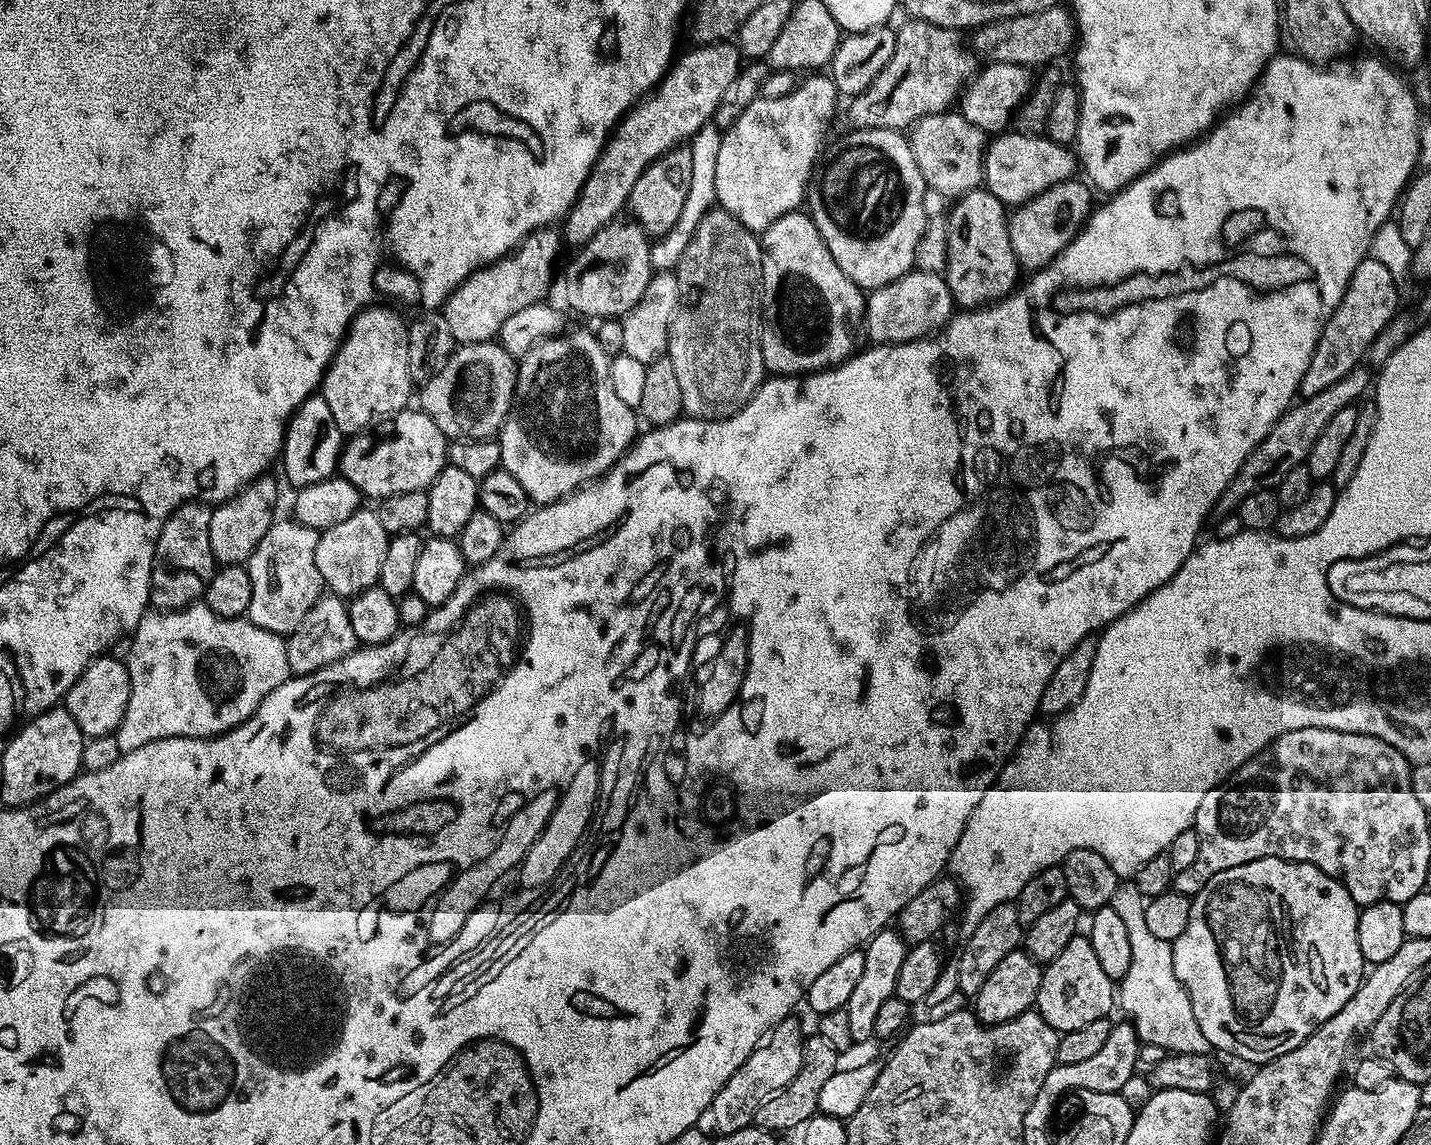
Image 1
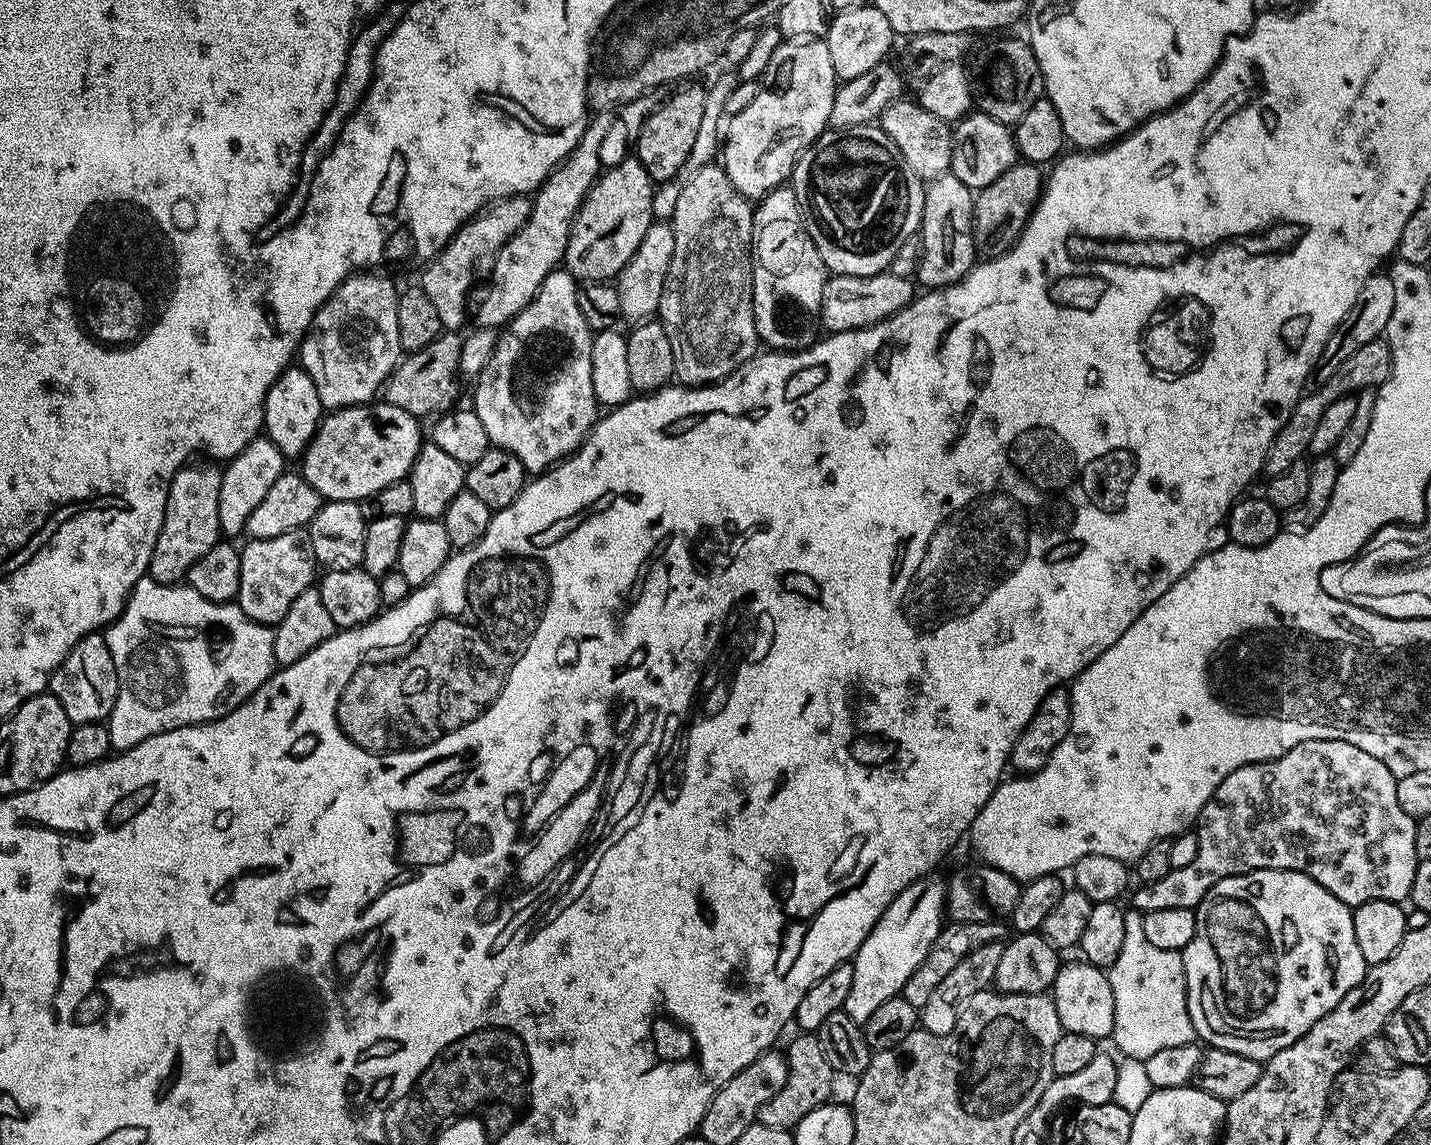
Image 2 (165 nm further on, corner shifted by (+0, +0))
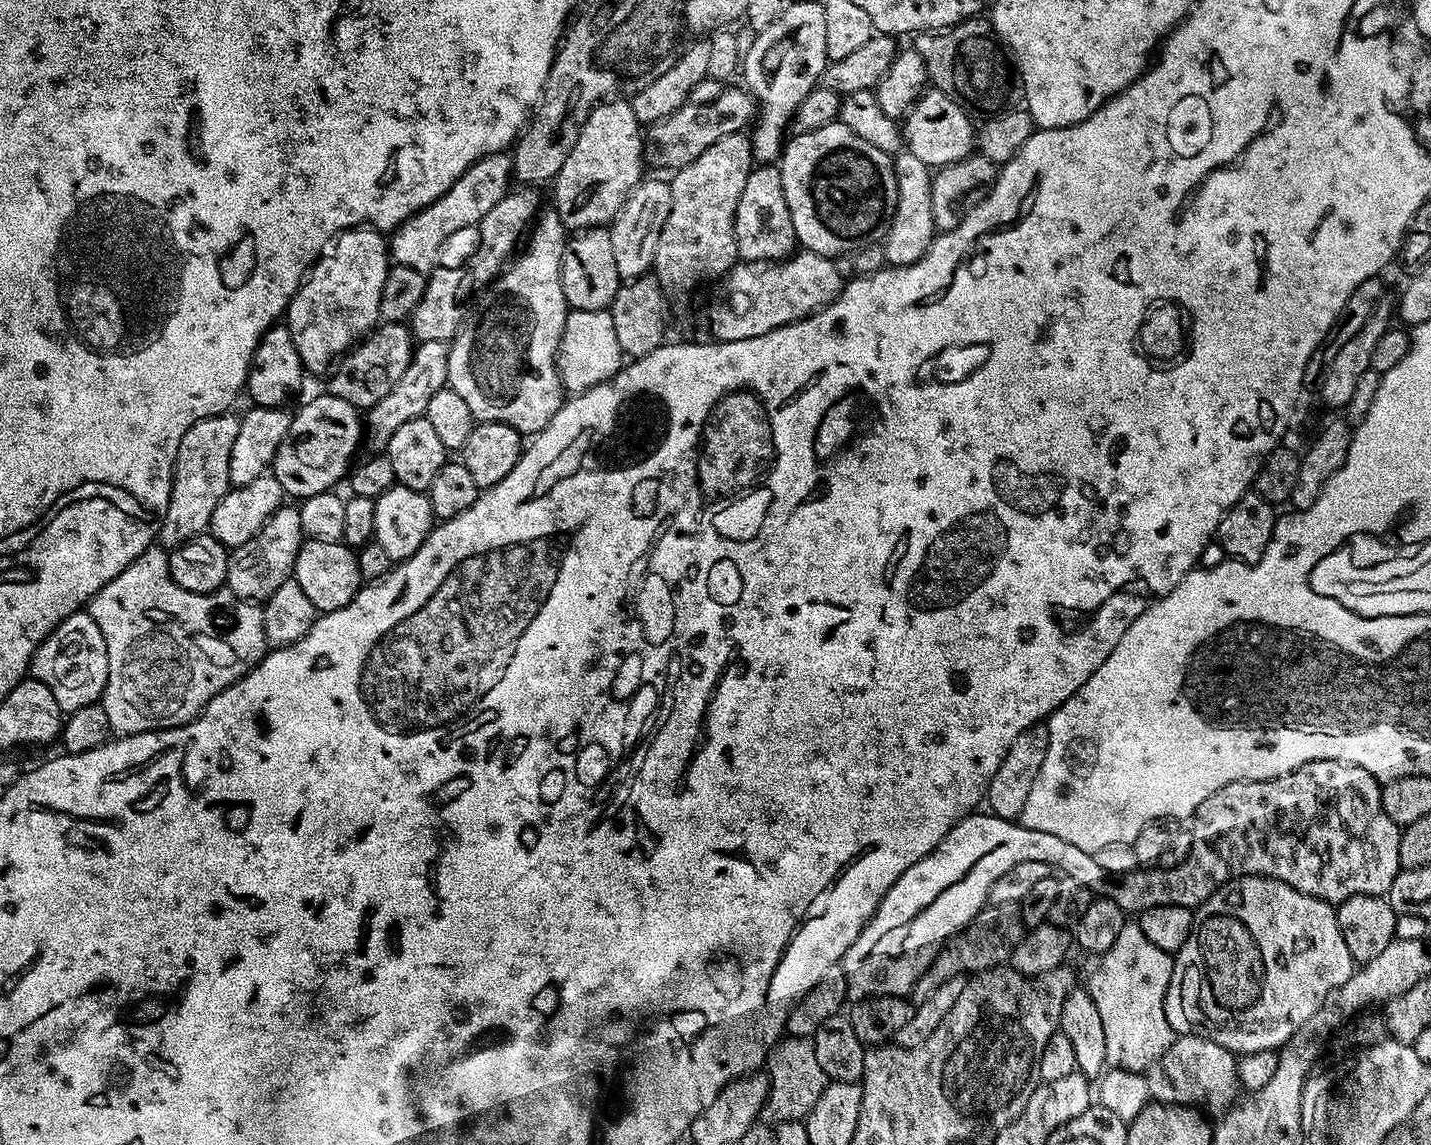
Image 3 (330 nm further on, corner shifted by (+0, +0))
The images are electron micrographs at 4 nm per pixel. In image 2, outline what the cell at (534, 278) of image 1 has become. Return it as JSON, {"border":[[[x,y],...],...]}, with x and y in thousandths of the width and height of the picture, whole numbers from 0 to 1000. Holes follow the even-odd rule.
{"border":[[[368,170],[352,171],[350,175],[343,176],[340,183],[329,190],[326,196],[319,200],[313,213],[296,231],[296,238],[294,239],[294,245],[292,245],[292,251],[296,254],[298,260],[300,260],[300,265],[303,266],[303,272],[306,273],[307,279],[308,287],[321,288],[321,286],[324,285],[324,268],[327,266],[327,254],[330,252],[330,233],[332,232],[333,226],[338,220],[342,219],[341,221],[343,221],[345,218],[349,217],[369,192],[371,183],[372,176]]]}

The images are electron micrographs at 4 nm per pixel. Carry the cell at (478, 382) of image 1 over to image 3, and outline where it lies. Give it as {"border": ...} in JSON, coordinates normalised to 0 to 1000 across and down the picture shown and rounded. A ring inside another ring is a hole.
{"border":[[[266,282],[251,298],[248,304],[237,312],[234,319],[235,326],[233,321],[229,329],[230,330],[229,341],[239,348],[239,351],[245,351],[245,355],[249,358],[259,357],[264,351],[267,351],[267,348],[270,348],[270,344],[273,344],[275,337],[278,337],[278,330],[284,327],[284,320],[287,320],[289,307],[289,294],[284,282]]]}

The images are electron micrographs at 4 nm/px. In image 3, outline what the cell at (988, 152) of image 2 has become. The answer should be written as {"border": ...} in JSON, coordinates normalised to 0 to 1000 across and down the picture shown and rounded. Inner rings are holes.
{"border":[[[649,76],[643,81],[643,85],[631,102],[630,118],[634,132],[637,133],[639,138],[647,141],[651,148],[672,141],[676,136],[680,135],[682,129],[683,113],[681,108],[679,112],[679,105],[676,100],[679,101],[670,87],[665,87],[658,82],[658,79]]]}

